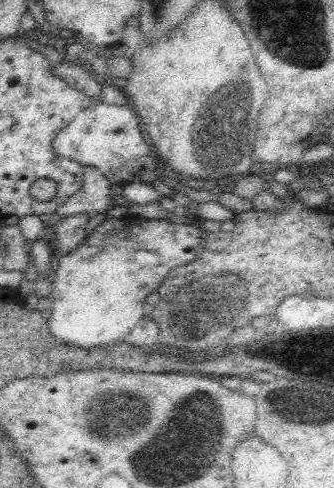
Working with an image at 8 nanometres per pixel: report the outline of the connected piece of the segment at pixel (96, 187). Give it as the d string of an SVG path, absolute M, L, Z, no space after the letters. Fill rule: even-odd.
M84 166L84 179L85 181L83 181L81 191L75 193L75 195L71 195L71 197L67 198L67 201L64 201L59 205L59 207L55 209L56 213L62 217L67 217L77 213L87 213L93 216L98 213L107 212L107 209L109 209L109 203L111 203L111 191L109 191L109 187L111 187L112 184L107 180L107 177L99 171L99 169L93 166Z

